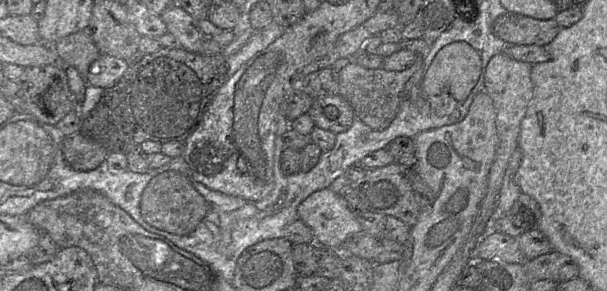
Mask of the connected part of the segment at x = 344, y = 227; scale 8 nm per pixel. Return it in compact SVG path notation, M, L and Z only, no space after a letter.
M324 188L309 195L298 206L298 218L312 230L319 246L340 250L349 238L363 232L358 215L349 208L343 195Z

